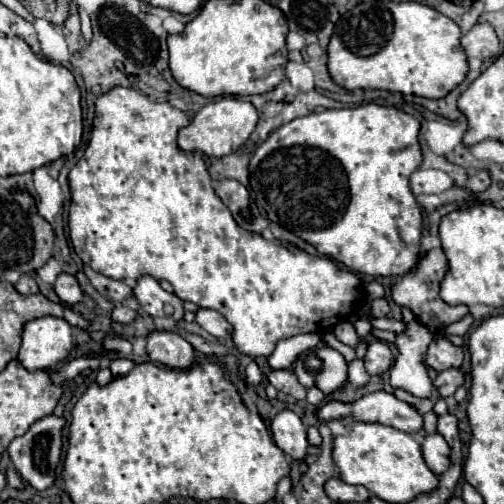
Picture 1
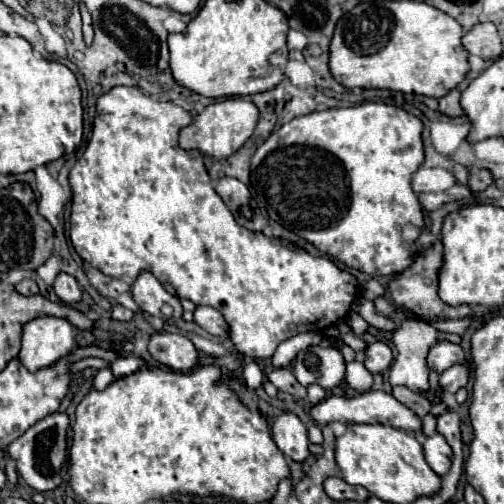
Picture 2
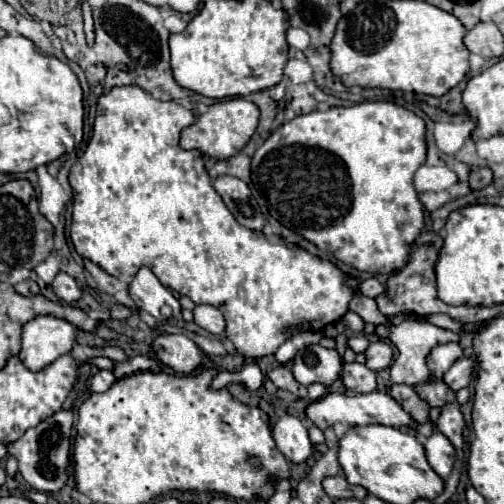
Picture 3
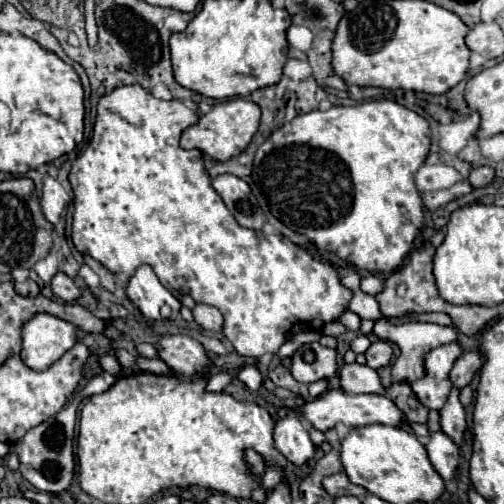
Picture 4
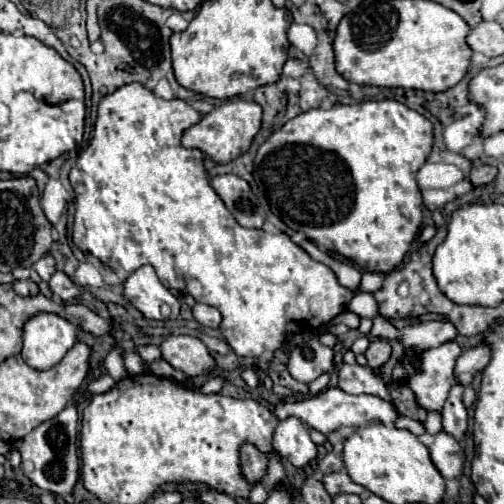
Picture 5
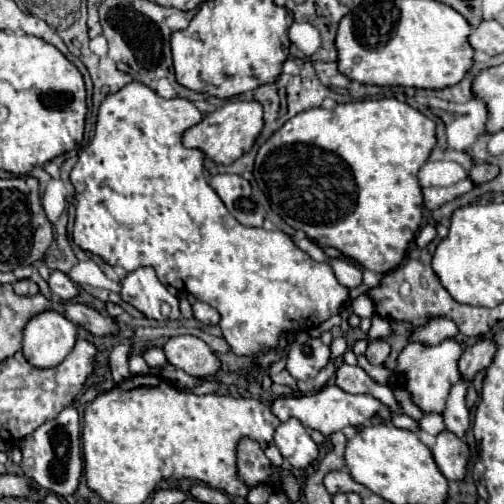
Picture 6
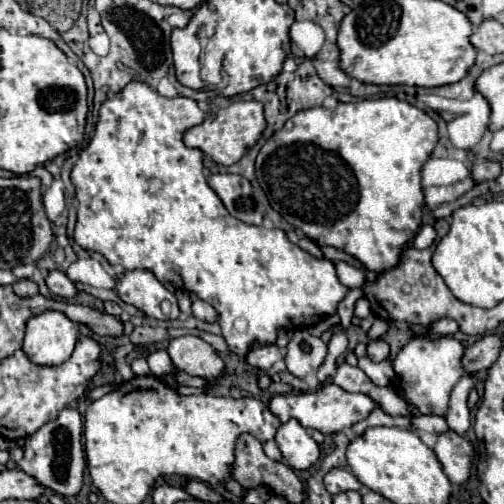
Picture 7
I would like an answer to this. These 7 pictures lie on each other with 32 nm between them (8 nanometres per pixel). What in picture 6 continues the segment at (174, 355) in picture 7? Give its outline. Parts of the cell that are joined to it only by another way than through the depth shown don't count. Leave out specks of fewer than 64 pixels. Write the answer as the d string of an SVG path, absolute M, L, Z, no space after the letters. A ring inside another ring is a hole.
M174 336L168 338L164 344L164 354L166 360L174 366L184 370L190 376L204 378L204 376L214 376L220 368L218 358L210 350L206 342L202 342L196 336Z

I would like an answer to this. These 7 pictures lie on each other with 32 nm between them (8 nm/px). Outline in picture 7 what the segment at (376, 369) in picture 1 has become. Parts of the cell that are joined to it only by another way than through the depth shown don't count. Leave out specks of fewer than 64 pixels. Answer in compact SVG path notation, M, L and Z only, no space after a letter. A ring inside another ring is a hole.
M372 340L368 344L368 358L372 362L382 362L388 358L388 354L390 354L390 346L384 340Z

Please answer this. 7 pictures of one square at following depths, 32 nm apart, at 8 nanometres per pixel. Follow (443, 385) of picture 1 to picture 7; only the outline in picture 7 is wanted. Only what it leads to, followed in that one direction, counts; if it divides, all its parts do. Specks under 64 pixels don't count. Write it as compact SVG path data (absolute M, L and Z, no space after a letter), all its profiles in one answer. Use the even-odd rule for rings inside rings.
M488 334L480 338L464 352L464 360L462 360L464 372L474 376L480 370L488 370L496 362L500 348L502 348L502 338L498 334Z

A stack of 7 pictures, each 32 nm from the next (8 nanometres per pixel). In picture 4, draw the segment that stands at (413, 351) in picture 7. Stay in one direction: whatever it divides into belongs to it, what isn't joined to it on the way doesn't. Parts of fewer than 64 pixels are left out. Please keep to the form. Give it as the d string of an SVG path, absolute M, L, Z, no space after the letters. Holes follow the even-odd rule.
M456 342L438 346L426 354L426 376L420 382L414 382L412 390L428 408L440 410L446 404L448 392L452 390L448 372L460 354L462 350Z

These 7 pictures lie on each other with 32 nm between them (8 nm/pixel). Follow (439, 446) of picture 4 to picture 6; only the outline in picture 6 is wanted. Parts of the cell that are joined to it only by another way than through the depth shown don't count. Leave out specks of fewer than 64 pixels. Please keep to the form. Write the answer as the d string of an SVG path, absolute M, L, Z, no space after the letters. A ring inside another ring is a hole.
M440 432L436 444L432 446L434 462L446 480L462 480L466 476L468 464L468 446L456 438L452 432Z

